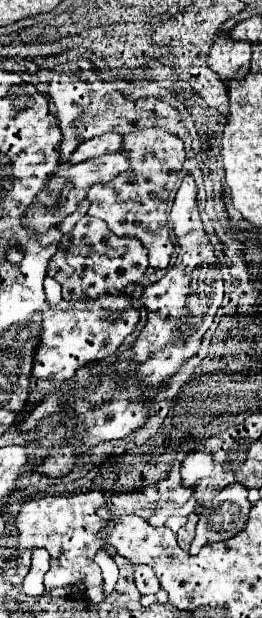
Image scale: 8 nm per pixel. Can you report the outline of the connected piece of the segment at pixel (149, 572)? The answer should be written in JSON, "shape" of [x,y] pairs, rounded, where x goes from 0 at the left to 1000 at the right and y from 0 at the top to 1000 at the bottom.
{"shape":[[[519,914],[511,942],[538,963],[595,961],[611,955],[607,942],[584,922],[561,914]]]}

